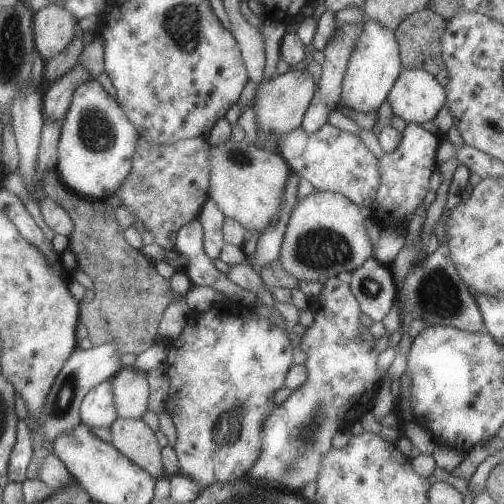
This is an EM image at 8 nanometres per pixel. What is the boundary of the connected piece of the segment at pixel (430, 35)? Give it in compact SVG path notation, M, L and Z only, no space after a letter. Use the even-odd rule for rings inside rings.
M427 7L407 15L394 30L400 63L403 69L421 69L435 76L445 68L441 58L441 34L445 30L445 20Z

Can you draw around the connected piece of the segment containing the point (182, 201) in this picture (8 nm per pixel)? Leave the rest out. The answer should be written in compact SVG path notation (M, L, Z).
M138 136L131 158L131 172L113 192L121 205L129 208L135 221L139 220L151 232L153 242L165 250L175 248L169 234L197 219L201 206L208 199L209 147L206 139L201 137L178 140L175 144L153 144Z

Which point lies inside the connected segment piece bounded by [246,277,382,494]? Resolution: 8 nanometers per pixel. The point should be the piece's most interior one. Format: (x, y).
(341, 379)

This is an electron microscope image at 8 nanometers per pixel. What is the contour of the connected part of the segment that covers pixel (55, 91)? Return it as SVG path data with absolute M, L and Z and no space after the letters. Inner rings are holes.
M77 63L75 68L71 68L67 74L63 74L59 80L49 84L42 97L44 117L47 120L55 120L55 122L63 124L63 118L65 118L65 113L69 108L73 90L89 78L92 78L91 74Z

